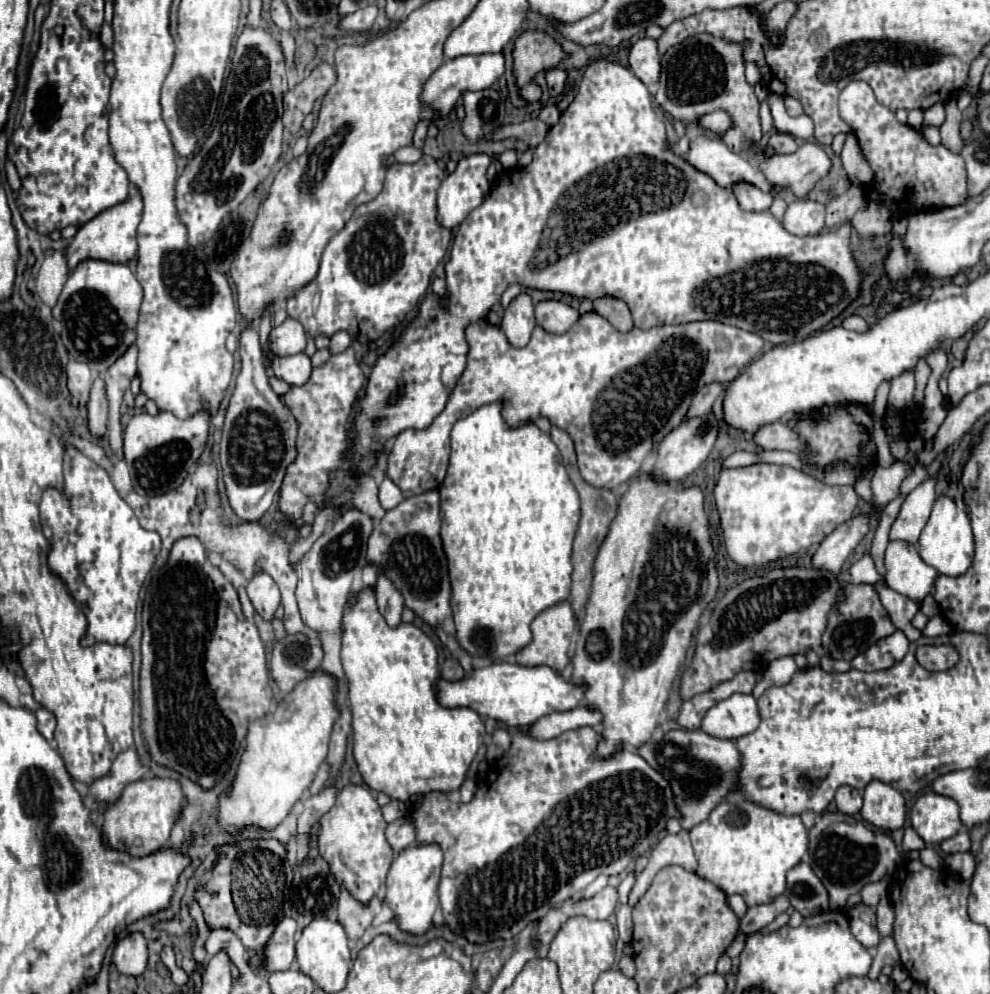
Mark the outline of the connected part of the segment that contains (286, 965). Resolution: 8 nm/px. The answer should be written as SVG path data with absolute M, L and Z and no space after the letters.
M285 917L277 925L277 929L275 929L275 933L273 933L273 937L271 937L271 941L265 949L265 969L269 973L291 969L291 965L295 961L295 935L297 935L297 929L299 929L299 925L291 917Z

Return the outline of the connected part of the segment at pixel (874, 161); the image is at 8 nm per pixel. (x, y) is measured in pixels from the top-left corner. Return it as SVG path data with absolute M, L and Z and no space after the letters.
M851 81L841 91L839 113L853 127L859 147L875 173L873 183L865 191L867 201L881 203L893 219L963 205L969 199L963 157L943 145L929 145L921 131L899 123L895 113L875 99L865 81Z

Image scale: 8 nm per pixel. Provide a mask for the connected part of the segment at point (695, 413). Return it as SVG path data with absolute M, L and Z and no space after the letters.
M709 383L703 389L699 389L697 395L693 397L691 405L689 405L689 413L685 415L685 419L687 417L703 417L705 413L709 413L711 407L713 407L713 403L715 403L715 399L721 393L723 393L723 387L719 383Z

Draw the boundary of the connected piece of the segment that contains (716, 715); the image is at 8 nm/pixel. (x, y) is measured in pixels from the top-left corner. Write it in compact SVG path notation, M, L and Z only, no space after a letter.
M731 695L725 701L713 705L703 721L701 729L717 739L737 739L751 733L759 725L757 701L753 695Z

